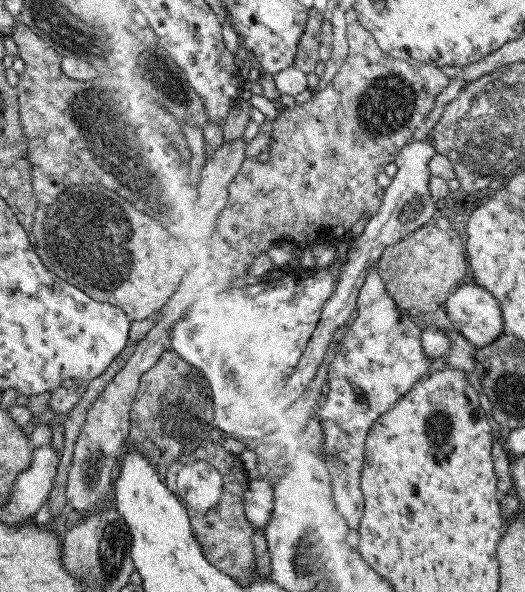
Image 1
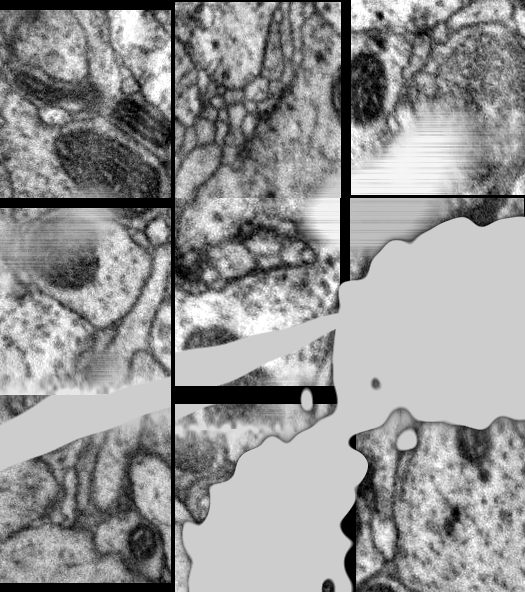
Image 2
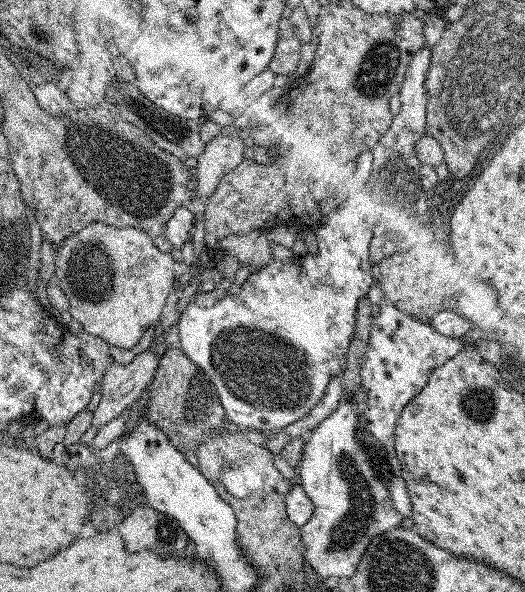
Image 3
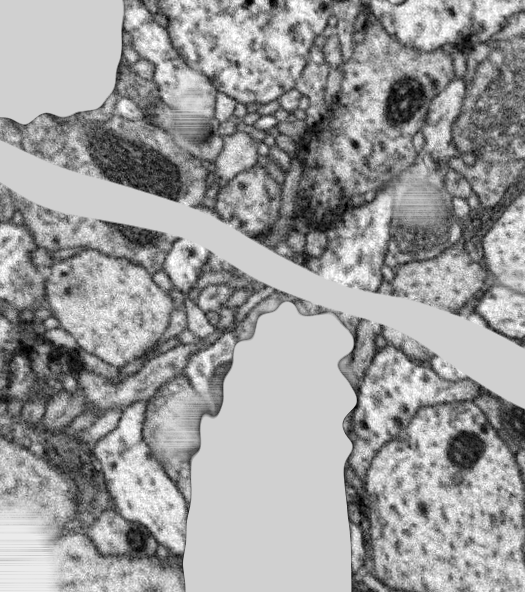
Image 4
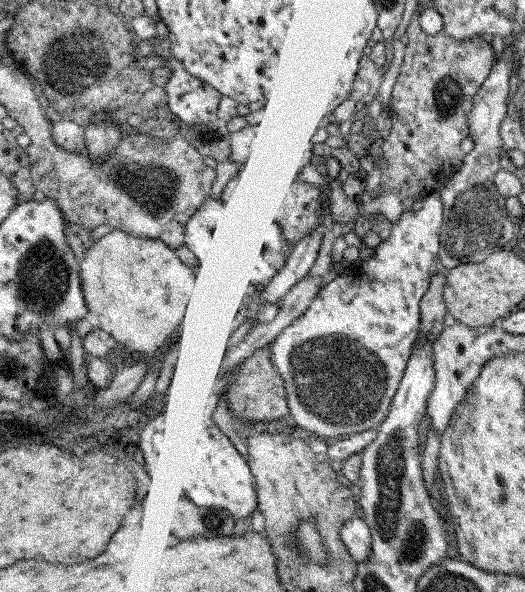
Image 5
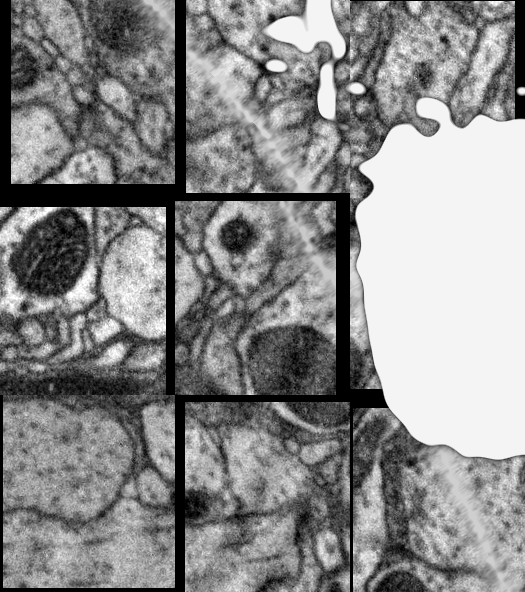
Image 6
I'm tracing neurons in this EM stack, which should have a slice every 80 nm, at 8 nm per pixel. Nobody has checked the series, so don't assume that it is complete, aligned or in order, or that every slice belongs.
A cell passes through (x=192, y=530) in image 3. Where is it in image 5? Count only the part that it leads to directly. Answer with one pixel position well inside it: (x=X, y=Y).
(x=210, y=470)

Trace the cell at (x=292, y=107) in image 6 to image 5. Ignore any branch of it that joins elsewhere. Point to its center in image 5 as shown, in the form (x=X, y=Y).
(x=245, y=143)

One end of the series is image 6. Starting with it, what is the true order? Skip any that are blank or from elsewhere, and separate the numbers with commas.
6, 5, 4, 3, 2, 1

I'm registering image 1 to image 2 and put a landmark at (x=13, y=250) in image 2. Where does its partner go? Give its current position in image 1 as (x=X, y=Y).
(x=40, y=238)

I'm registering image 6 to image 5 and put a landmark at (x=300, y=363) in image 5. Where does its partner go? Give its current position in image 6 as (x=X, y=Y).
(x=254, y=353)

